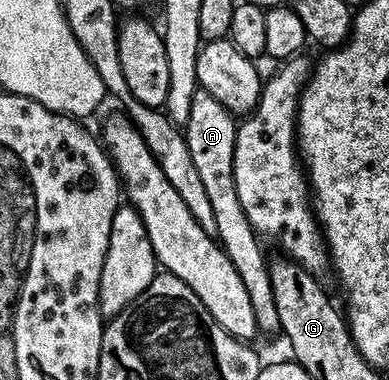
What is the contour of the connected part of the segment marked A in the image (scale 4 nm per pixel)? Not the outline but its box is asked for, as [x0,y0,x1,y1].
[183,89,281,332]

